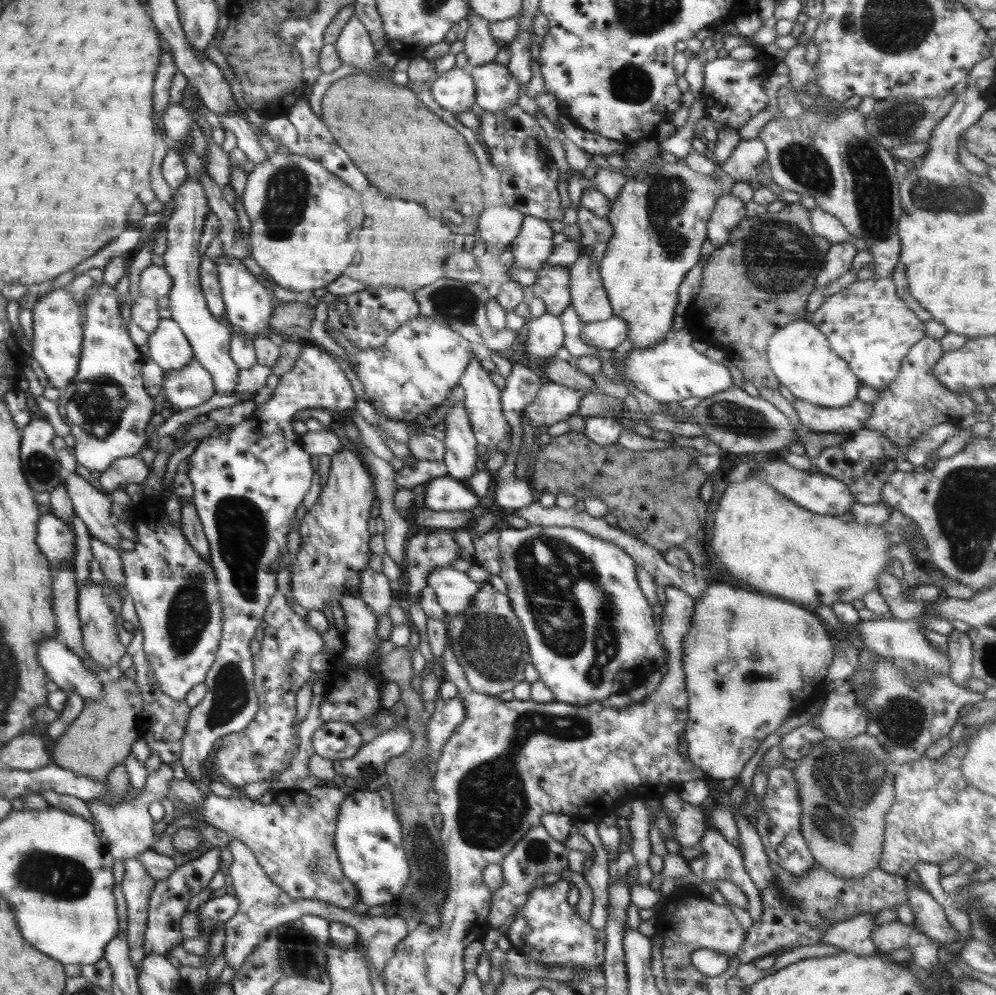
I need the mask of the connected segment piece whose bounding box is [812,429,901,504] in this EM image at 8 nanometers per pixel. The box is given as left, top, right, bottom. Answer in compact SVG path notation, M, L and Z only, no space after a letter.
M862 429L846 441L822 450L820 455L812 460L812 464L818 472L844 482L856 503L874 504L881 502L881 487L888 479L885 472L891 468L899 455L901 450L881 432Z

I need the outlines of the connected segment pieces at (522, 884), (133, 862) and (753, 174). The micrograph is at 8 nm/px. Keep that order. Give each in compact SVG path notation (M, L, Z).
M542 826L532 828L516 846L501 860L503 880L502 886L492 892L492 904L488 912L488 922L492 929L497 929L511 915L516 916L520 907L526 902L526 895L536 888L545 878L558 878L568 868L569 848L548 834Z
M138 857L124 860L125 873L118 887L123 897L125 910L124 924L130 945L130 960L140 972L139 965L147 956L144 941L147 936L147 917L150 908L151 893L156 880L147 873L147 866Z
M758 137L755 139L742 138L730 158L719 166L726 173L732 175L736 181L758 180L760 184L768 185L774 191L776 199L780 201L781 194L785 189L760 174L759 166L765 158L767 158L767 150L762 139Z

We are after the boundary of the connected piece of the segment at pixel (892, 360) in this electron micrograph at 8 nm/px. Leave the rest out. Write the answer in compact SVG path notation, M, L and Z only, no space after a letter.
M875 278L859 280L844 290L830 295L813 313L810 322L826 334L829 346L837 356L843 358L850 370L858 378L860 385L875 389L885 389L900 372L902 359L908 355L910 348L926 337L925 323L920 321L914 311L894 292L893 278Z

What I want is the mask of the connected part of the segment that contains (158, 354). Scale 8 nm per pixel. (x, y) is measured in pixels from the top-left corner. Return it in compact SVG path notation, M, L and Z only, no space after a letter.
M161 318L154 333L149 334L148 350L152 359L163 371L182 369L193 359L186 335L171 318Z

